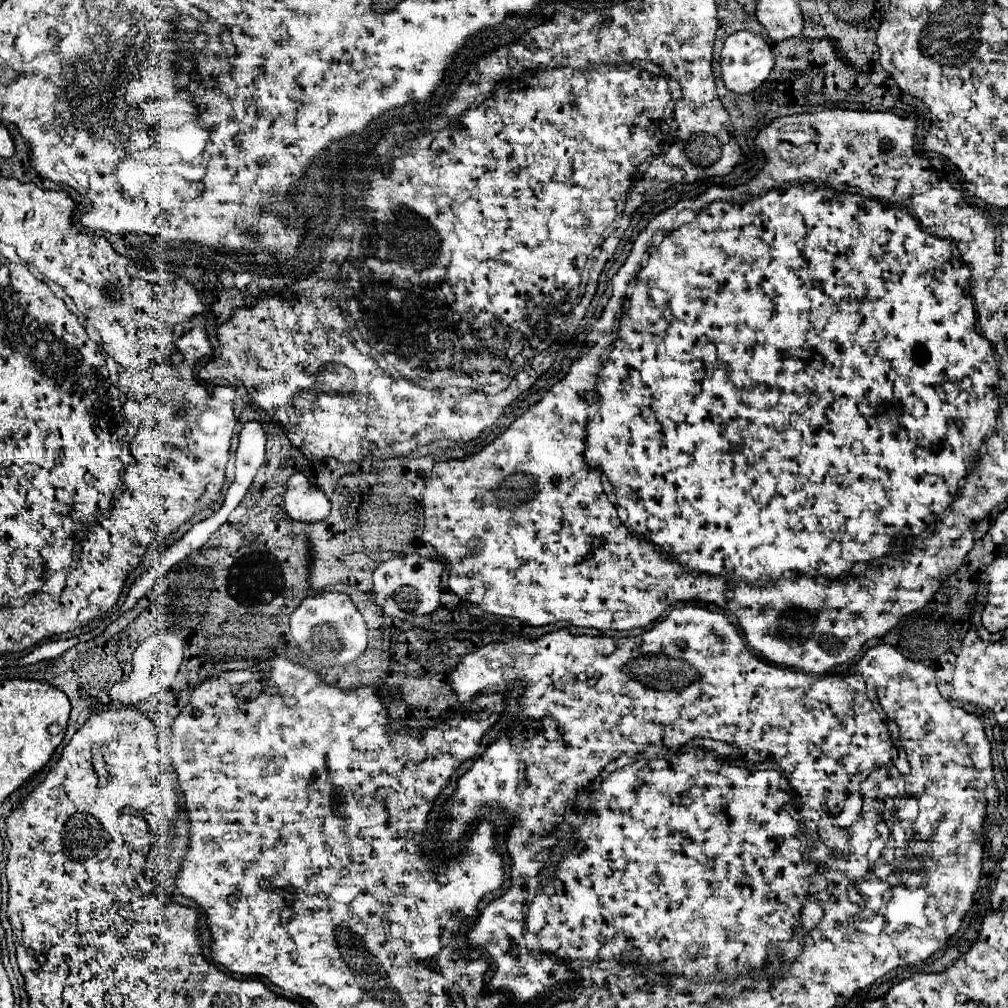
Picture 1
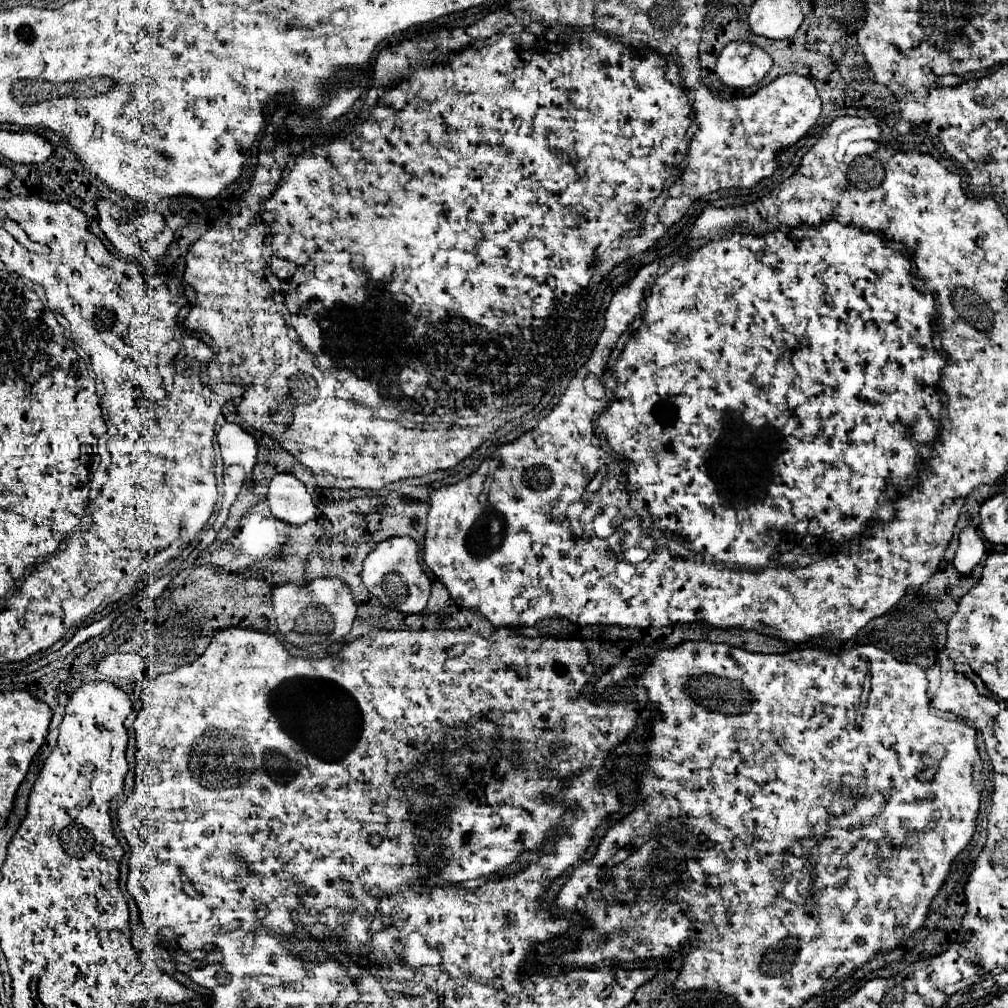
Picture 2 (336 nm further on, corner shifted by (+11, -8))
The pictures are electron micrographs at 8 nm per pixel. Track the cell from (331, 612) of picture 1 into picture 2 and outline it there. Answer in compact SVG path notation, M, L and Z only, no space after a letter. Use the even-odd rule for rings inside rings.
M317 577L305 585L285 583L273 589L273 611L279 625L279 633L293 645L307 653L319 653L323 647L341 641L349 631L357 615L357 603L349 587L337 577Z

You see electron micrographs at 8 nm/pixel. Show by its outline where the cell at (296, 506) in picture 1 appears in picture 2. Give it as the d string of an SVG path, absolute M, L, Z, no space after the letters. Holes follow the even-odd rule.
M291 473L275 475L269 483L267 503L271 513L291 525L303 525L315 517L315 505L305 485Z

